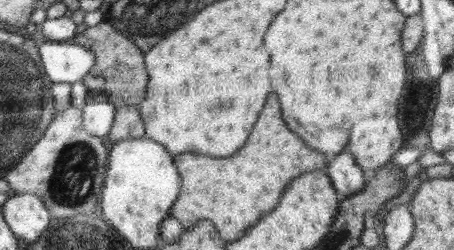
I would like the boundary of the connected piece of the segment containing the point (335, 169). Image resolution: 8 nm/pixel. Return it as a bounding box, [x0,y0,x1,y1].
[325,151,369,201]

